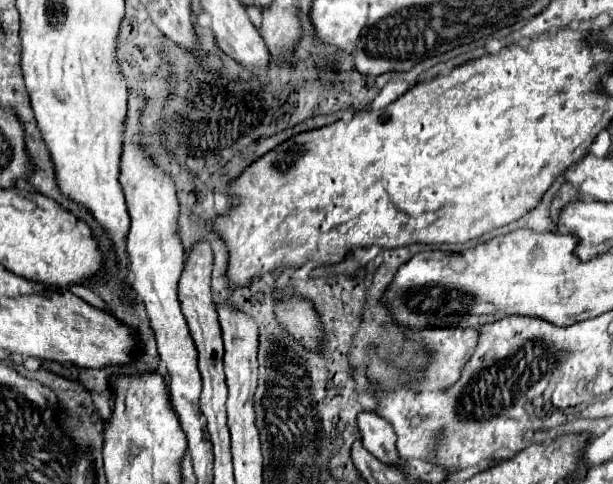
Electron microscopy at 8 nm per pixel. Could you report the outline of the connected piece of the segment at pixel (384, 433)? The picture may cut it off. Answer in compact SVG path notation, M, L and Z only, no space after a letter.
M364 412L358 418L358 428L362 434L364 448L374 458L378 458L382 464L390 464L390 466L404 464L398 456L398 450L396 450L396 434L384 418L380 418L374 412Z

